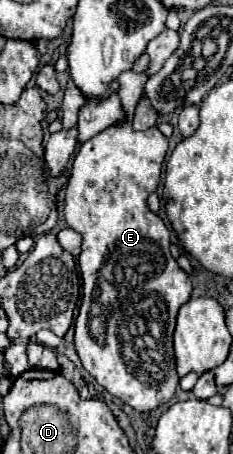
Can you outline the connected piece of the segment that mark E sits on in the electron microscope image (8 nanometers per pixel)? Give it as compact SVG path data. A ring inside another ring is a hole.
M165 28L165 30L163 30L157 38L153 38L153 40L149 42L149 46L147 46L147 54L151 56L149 72L147 72L145 76L137 76L135 72L123 72L123 74L119 76L121 88L119 88L117 94L119 94L119 98L121 98L121 108L123 108L123 112L125 112L125 120L119 122L119 124L115 124L115 126L105 128L103 132L99 132L99 134L93 136L91 140L83 142L83 148L77 152L75 162L73 162L73 168L71 168L71 176L69 176L69 182L67 182L67 194L65 194L65 208L63 208L63 216L65 216L67 224L69 224L75 232L79 232L79 234L83 236L81 254L77 256L79 268L81 268L81 280L83 280L83 300L81 300L81 306L79 306L79 314L77 314L77 318L75 318L75 338L73 338L75 350L77 350L77 354L79 354L79 358L81 358L83 368L85 368L85 370L87 370L87 372L89 372L107 392L111 392L113 396L121 398L125 404L133 406L133 408L139 410L139 412L149 412L149 410L157 408L159 404L169 402L169 400L173 398L173 394L175 394L175 388L179 386L179 376L177 376L177 370L175 370L175 356L173 356L173 330L175 330L177 310L179 310L181 304L185 304L185 302L189 300L189 296L191 296L191 282L189 282L189 276L187 276L187 274L177 266L177 262L171 258L171 252L169 252L169 230L167 230L167 226L163 224L163 220L147 208L147 196L149 196L151 192L155 192L155 188L157 188L157 184L159 184L161 164L163 164L165 152L167 152L167 136L163 136L163 134L159 132L157 126L147 128L147 130L133 130L133 126L131 126L131 122L133 122L133 112L135 112L135 106L137 106L137 102L139 102L139 98L141 98L145 80L165 64L165 60L177 50L177 44L179 44L179 34L173 32L173 30L169 30L169 28ZM109 182L115 184L113 192L107 192L107 184L109 184Z

